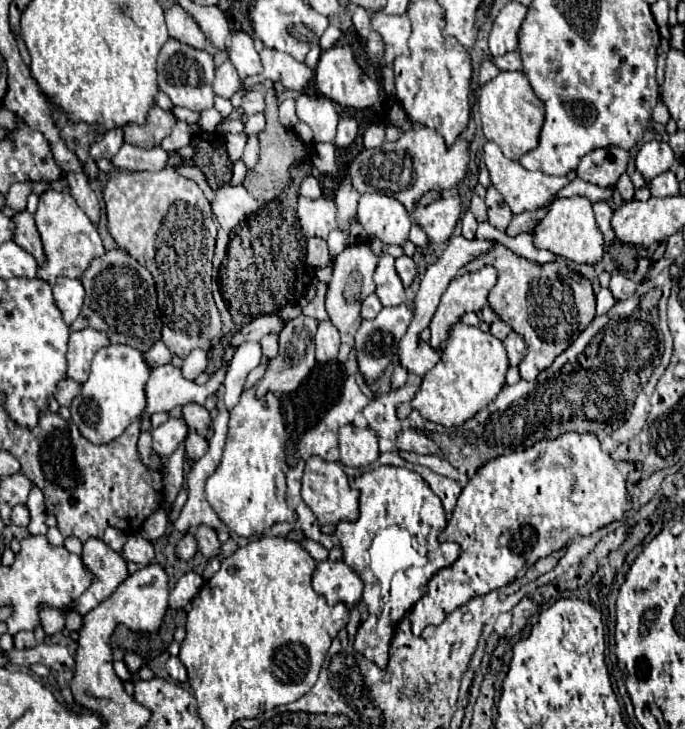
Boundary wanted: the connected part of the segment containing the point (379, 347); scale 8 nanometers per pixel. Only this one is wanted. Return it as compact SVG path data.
M402 303L396 307L384 307L378 313L378 317L372 321L362 321L362 325L356 333L356 351L358 351L356 357L358 357L358 365L360 365L360 371L366 381L376 381L384 373L384 369L392 361L394 349L396 349L398 341L404 337L412 317L414 317L414 313Z

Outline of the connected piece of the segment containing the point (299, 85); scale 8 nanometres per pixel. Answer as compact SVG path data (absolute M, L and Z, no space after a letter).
M262 49L260 57L264 69L260 75L248 77L242 82L245 92L255 84L262 83L264 79L282 81L290 91L302 91L314 77L314 69L310 69L306 63L296 61L288 53L276 49Z

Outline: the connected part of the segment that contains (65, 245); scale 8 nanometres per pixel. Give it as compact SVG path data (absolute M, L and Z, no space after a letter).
M48 189L40 195L38 211L34 213L34 221L38 227L38 233L42 237L44 253L46 253L46 267L38 269L38 277L52 283L56 277L70 277L80 279L86 271L88 263L94 257L104 255L102 239L94 227L94 223L86 217L86 213L76 205L74 197L70 193Z

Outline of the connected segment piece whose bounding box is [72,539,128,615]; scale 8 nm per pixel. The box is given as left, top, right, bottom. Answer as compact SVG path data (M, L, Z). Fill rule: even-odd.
M90 539L84 543L82 561L92 573L92 585L72 603L72 609L86 615L114 593L114 589L128 577L128 569L126 561L100 539Z

